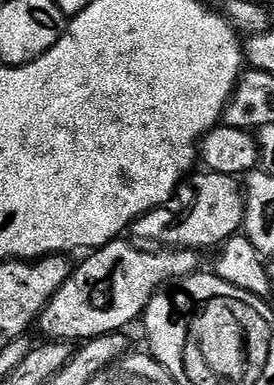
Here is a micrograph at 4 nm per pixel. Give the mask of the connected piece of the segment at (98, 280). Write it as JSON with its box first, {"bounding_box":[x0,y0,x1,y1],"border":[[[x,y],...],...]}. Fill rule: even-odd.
{"bounding_box":[36,240,199,343],"border":[[[115,240],[107,246],[99,246],[83,260],[71,273],[70,279],[50,297],[50,302],[43,308],[36,319],[36,326],[46,333],[45,337],[59,342],[77,343],[79,340],[89,340],[96,336],[125,331],[129,322],[137,323],[146,313],[146,305],[151,296],[159,288],[185,274],[195,273],[199,269],[199,255],[192,250],[175,250],[173,248],[142,248],[137,250],[133,241]]]}

